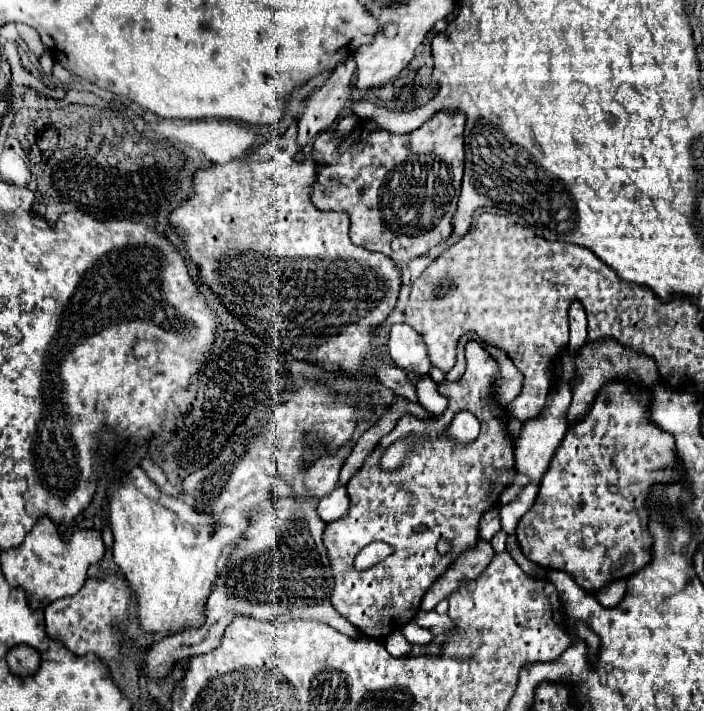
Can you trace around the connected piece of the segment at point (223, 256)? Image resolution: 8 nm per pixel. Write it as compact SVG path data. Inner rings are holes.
M290 126L278 140L274 142L268 142L268 144L262 144L254 150L250 150L250 154L244 154L242 158L234 158L226 164L210 164L208 168L198 168L194 172L194 194L174 210L174 214L170 214L168 218L168 224L180 234L180 238L184 240L184 248L186 248L186 254L188 258L198 266L198 278L202 282L206 282L214 294L222 300L222 304L226 306L226 310L232 314L232 316L242 316L242 324L246 326L248 332L252 332L254 336L258 336L260 340L280 340L282 344L282 350L290 356L294 356L296 360L306 360L306 362L318 362L324 370L328 372L338 372L338 370L344 370L344 372L352 372L352 374L358 374L360 372L360 366L364 362L364 358L370 356L370 342L372 342L372 328L378 326L378 322L384 322L388 312L394 308L396 304L396 298L398 298L398 290L400 290L400 284L402 280L398 278L398 268L396 264L392 266L392 260L384 254L378 254L378 252L366 252L362 246L354 246L350 242L350 236L348 236L348 230L350 230L350 218L346 212L322 212L318 210L314 204L312 204L312 182L314 182L314 176L316 176L316 168L314 168L314 162L308 154L306 148L302 148L298 144L298 130L296 126ZM296 156L306 156L306 160L296 160ZM250 278L260 278L260 280L268 280L268 284L250 284ZM346 298L348 302L354 302L354 300L364 300L366 302L366 308L336 308L336 302Z

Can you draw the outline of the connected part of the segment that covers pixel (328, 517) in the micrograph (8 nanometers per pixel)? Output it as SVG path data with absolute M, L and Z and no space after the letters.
M338 484L330 494L326 494L324 498L318 500L318 516L324 522L338 520L342 514L346 514L346 506L348 506L347 496L346 488L342 484Z

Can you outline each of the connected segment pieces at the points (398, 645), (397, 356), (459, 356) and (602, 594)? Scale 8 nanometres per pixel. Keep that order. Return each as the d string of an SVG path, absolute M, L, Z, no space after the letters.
M398 630L394 634L390 634L390 638L386 638L384 644L386 644L388 652L394 654L394 656L406 656L410 652L410 648L412 648L412 644Z
M394 324L390 328L388 352L396 366L414 374L428 374L432 364L426 354L426 346L418 332L414 332L408 324Z
M465 334L458 342L456 348L456 363L454 367L445 375L448 382L455 382L459 380L465 372L466 360L464 346L469 339L471 339L471 334Z
M614 580L614 582L606 584L604 588L600 588L594 596L602 606L610 608L610 606L616 606L622 600L624 592L626 592L626 582L624 580Z

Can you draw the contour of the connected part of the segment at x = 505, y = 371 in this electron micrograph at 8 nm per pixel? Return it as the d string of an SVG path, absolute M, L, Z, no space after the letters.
M487 346L486 350L500 364L500 380L498 380L496 392L498 392L498 402L502 402L502 406L508 406L520 394L524 376L522 376L522 372L518 372L518 368L514 366L514 362L508 358L508 354L502 348Z

